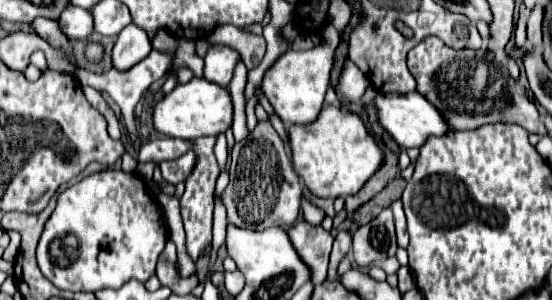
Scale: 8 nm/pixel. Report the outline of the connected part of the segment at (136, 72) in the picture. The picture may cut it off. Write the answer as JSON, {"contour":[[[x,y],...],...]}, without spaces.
{"contour":[[[151,51],[141,63],[137,63],[135,67],[131,67],[129,71],[117,71],[117,69],[111,69],[109,73],[103,73],[103,75],[97,75],[95,71],[89,71],[89,69],[77,69],[75,71],[75,77],[79,79],[81,85],[89,83],[91,87],[95,87],[97,91],[105,91],[107,95],[111,95],[111,99],[121,107],[121,113],[123,113],[123,119],[127,123],[127,129],[133,133],[135,131],[135,119],[133,119],[133,109],[135,105],[139,103],[141,95],[151,87],[151,83],[159,81],[167,67],[169,67],[169,57],[165,53],[159,53],[159,51]]]}

